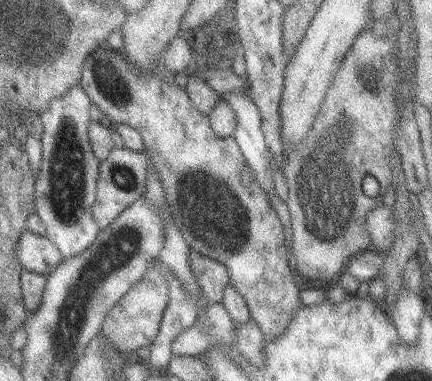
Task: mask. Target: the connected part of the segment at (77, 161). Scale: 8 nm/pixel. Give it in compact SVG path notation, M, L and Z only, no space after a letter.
M76 86L66 94L55 97L47 109L38 111L43 132L40 172L33 182L35 214L44 226L43 235L56 247L62 260L90 247L99 232L91 216L99 162L87 136L87 127L91 121L88 117L90 103L86 93Z

